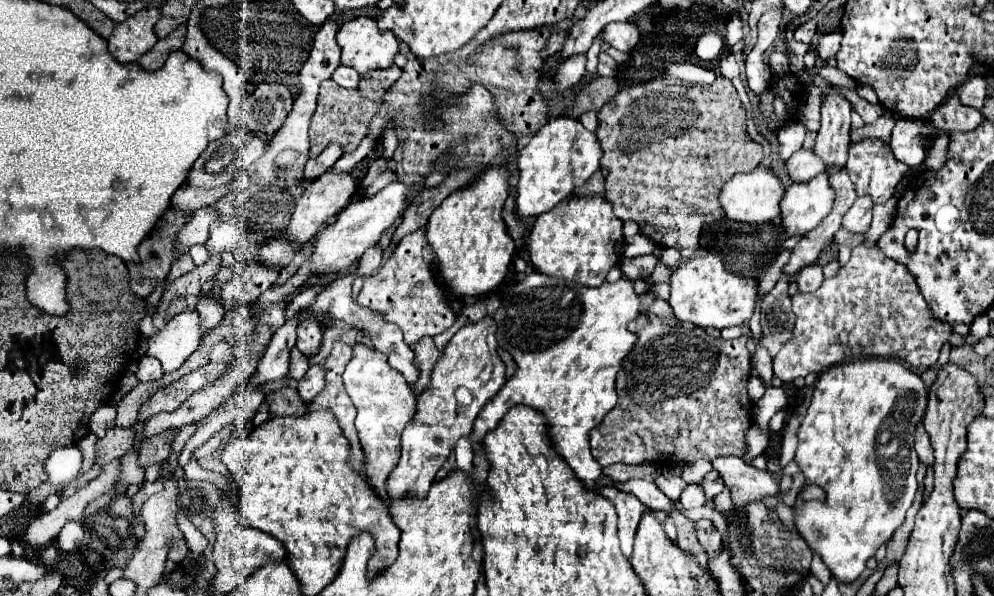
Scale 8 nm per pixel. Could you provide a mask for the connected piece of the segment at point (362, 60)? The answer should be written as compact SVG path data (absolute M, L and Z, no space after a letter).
M358 17L344 23L336 39L342 47L342 65L354 67L360 75L390 67L398 55L396 35L380 31L372 17Z

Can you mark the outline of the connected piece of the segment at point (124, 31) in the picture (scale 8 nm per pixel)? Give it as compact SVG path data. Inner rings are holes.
M142 9L136 15L114 27L114 33L108 37L108 51L120 63L134 63L152 49L158 41L154 25L160 19L158 9Z

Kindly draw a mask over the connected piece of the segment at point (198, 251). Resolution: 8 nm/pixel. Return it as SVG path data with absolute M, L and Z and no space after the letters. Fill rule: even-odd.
M194 245L194 247L190 247L190 257L192 257L194 265L204 265L208 261L208 251L204 245Z

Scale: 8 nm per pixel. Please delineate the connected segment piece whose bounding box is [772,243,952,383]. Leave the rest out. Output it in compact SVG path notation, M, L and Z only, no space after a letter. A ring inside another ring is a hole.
M860 243L858 247L854 247L850 261L840 267L834 277L826 279L814 293L798 291L796 295L792 295L792 311L796 315L792 339L784 343L782 351L772 359L774 375L784 383L792 383L796 377L806 377L810 371L822 373L830 365L844 363L858 355L898 357L912 369L928 369L938 361L942 345L952 335L952 325L932 319L932 311L928 311L928 305L920 295L916 279L908 271L908 267L896 263L894 259L888 259L878 245L866 247L864 243Z

